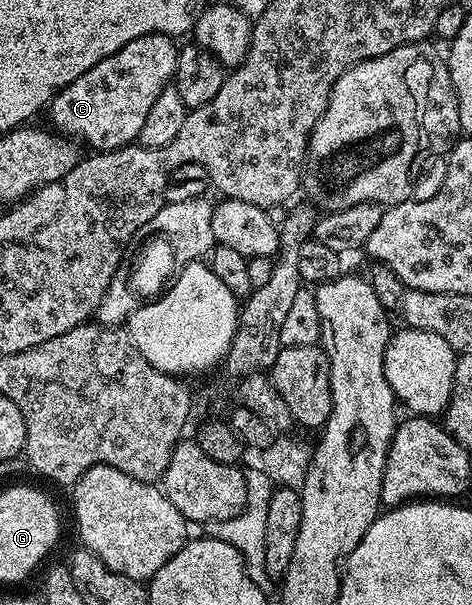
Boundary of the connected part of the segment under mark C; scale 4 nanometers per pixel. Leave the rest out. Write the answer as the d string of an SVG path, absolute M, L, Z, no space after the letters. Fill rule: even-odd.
M154 32L133 38L117 54L101 58L81 78L59 89L49 105L50 127L67 138L83 136L82 143L87 143L91 150L108 152L111 148L126 148L138 141L149 106L153 106L157 94L174 81L178 57L179 48L172 37Z

